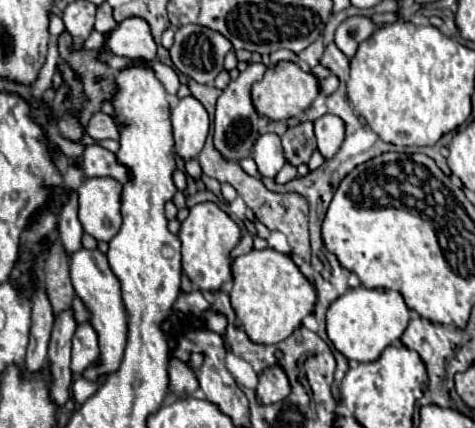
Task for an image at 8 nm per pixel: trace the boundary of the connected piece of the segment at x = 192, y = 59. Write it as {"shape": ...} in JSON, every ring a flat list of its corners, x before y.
{"shape":[[184,25,180,29,176,29,176,37,174,37,174,45,170,49,170,57,174,67,192,77,196,83,206,83,212,85,216,75,224,69,224,57,226,53,232,49,230,41,226,37,222,37,220,33,208,29,208,27,200,27,200,25]]}

